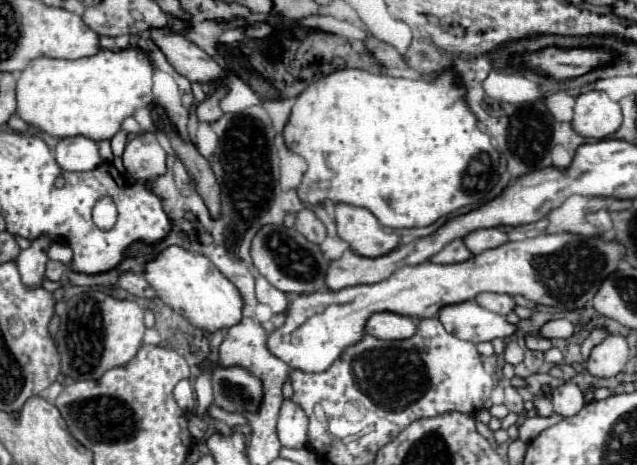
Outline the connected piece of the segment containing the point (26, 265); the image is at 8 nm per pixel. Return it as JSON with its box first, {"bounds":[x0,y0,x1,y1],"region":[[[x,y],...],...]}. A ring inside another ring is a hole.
{"bounds":[16,235,52,287],"region":[[[40,235],[30,243],[28,249],[22,249],[22,253],[18,255],[16,263],[18,263],[22,283],[26,287],[40,287],[46,271],[46,261],[48,261],[46,251],[50,245],[52,245],[50,237]]]}

